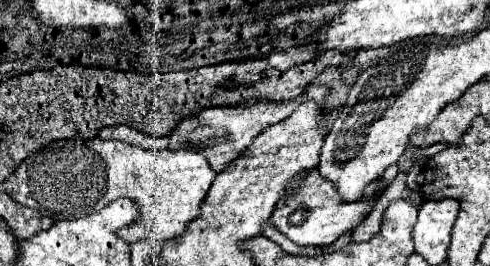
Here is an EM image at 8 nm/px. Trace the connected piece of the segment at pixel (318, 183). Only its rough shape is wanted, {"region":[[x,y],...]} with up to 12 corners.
{"region":[[318,169],[292,183],[272,223],[296,245],[330,245],[372,209],[380,181],[344,203]]}

